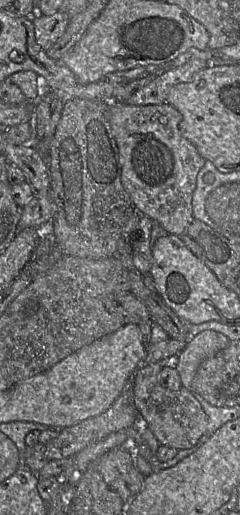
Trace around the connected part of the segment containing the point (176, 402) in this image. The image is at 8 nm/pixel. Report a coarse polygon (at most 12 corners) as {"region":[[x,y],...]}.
{"region":[[165,363],[134,373],[138,423],[161,445],[191,448],[208,417],[191,390],[159,383]]}

